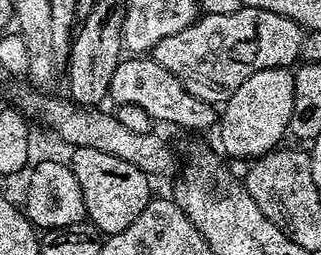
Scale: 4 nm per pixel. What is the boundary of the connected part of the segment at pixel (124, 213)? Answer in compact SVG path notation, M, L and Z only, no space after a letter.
M75 149L72 154L69 164L73 175L77 175L77 183L81 183L86 220L103 235L125 231L125 227L129 227L129 223L133 223L133 219L137 219L137 215L141 215L153 200L148 174L133 163L125 163L125 159L117 159L117 155L109 155L105 151Z

